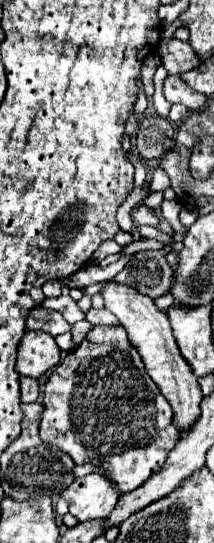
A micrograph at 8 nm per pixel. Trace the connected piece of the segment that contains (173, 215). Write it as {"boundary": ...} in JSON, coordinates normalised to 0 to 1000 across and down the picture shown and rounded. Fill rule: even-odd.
{"boundary":[[[836,366],[766,368],[752,376],[752,392],[818,427],[864,431],[874,427],[874,420],[860,418],[836,405],[836,392],[850,379],[855,376]]]}

